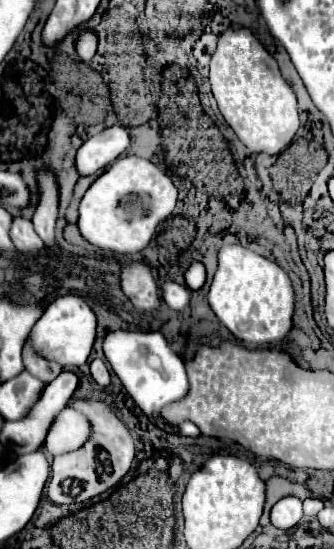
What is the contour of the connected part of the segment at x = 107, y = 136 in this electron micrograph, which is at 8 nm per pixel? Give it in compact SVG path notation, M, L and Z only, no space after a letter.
M113 125L93 137L89 137L75 155L75 171L79 177L95 175L103 171L129 147L129 133L123 125Z

